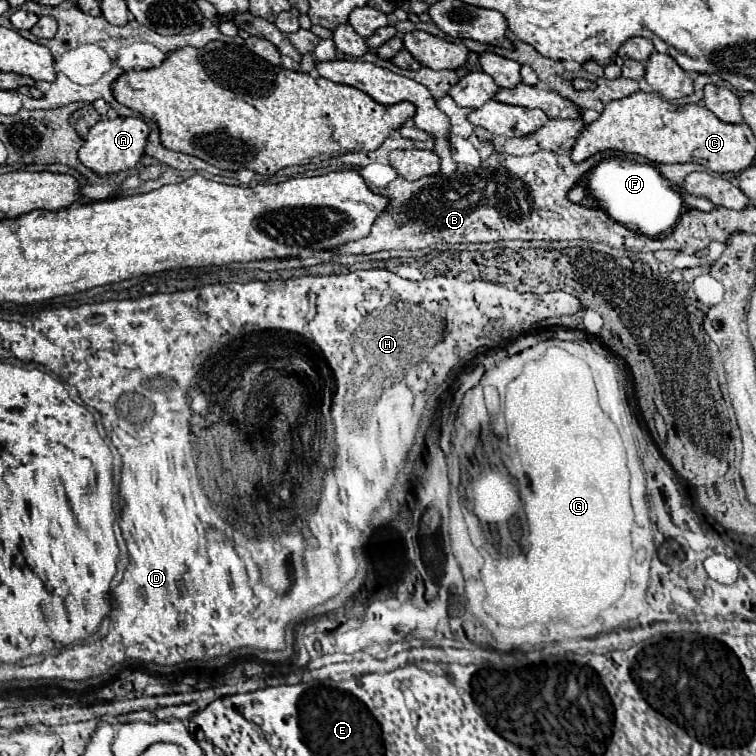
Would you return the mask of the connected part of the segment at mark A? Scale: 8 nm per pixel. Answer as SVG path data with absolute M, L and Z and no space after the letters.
M141 118L101 120L89 130L85 144L79 148L79 160L83 166L93 170L97 176L109 176L109 174L117 174L121 170L135 168L139 158L145 152L147 134L149 134L149 126Z

